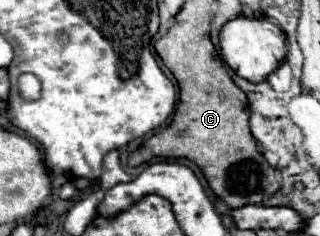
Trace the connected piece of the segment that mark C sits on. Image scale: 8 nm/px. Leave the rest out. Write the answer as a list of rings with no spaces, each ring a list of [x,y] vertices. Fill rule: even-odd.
[[[176,22],[166,36],[156,40],[154,44],[158,56],[174,74],[180,86],[180,102],[176,106],[172,122],[160,130],[158,134],[150,136],[136,152],[130,154],[128,164],[138,166],[142,162],[150,162],[152,158],[186,158],[192,160],[202,174],[206,176],[212,192],[222,198],[230,208],[240,208],[246,204],[262,204],[266,202],[278,188],[280,182],[276,178],[276,170],[266,162],[258,144],[250,132],[250,102],[248,96],[232,82],[228,76],[220,54],[216,52],[214,44],[210,42],[210,28],[206,26],[192,26],[190,22]]]

